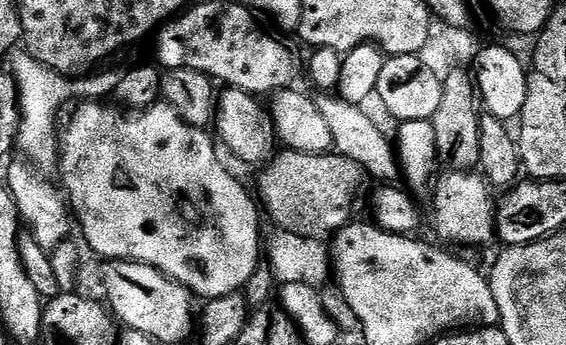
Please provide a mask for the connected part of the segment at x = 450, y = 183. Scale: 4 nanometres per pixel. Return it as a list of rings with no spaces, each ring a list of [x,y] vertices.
[[[447,171],[435,181],[434,224],[439,236],[450,242],[482,246],[495,239],[496,211],[494,196],[487,181],[477,173],[469,171]]]

